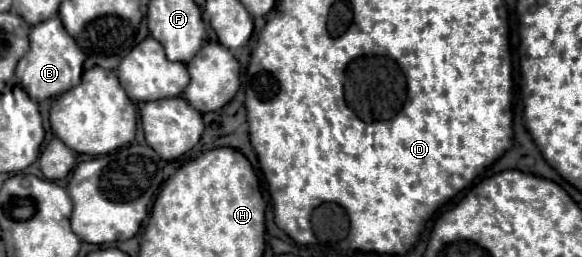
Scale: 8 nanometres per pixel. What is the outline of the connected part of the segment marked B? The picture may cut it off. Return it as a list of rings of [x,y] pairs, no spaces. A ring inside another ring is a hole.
[[[52,17],[52,19],[46,19],[46,21],[32,27],[30,49],[18,61],[16,77],[22,85],[22,89],[34,101],[44,101],[44,99],[60,95],[60,93],[64,93],[80,83],[84,71],[84,59],[86,59],[84,53],[74,43],[74,39],[70,39],[60,17]]]

